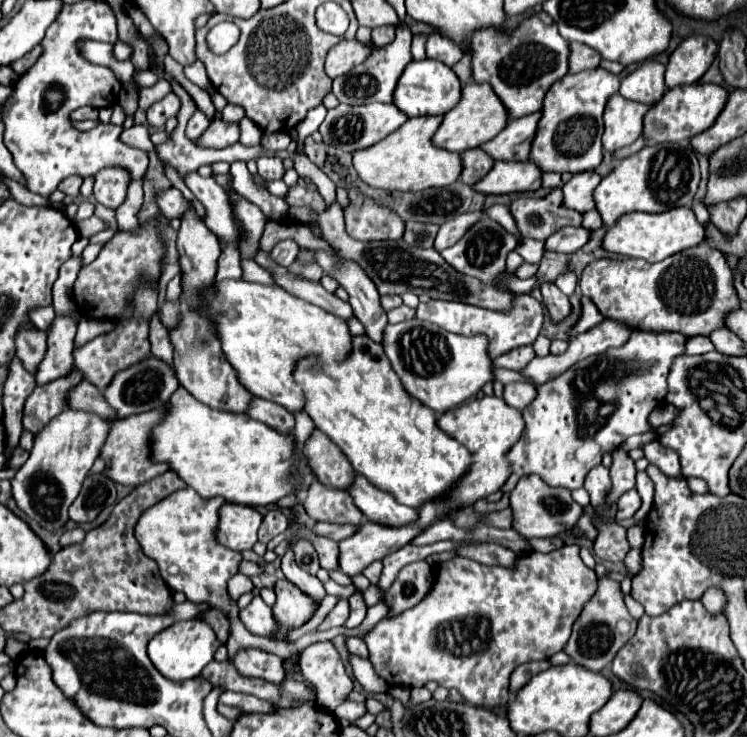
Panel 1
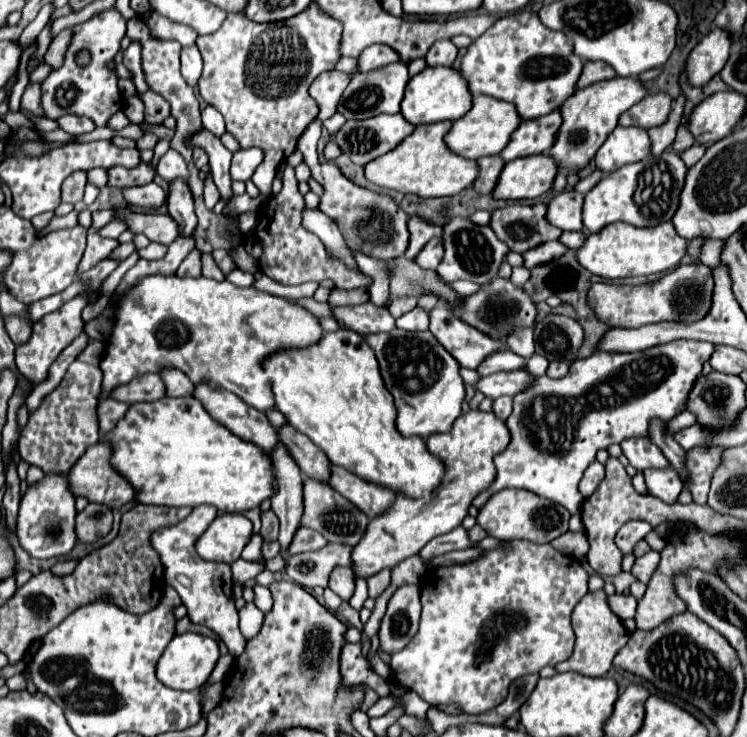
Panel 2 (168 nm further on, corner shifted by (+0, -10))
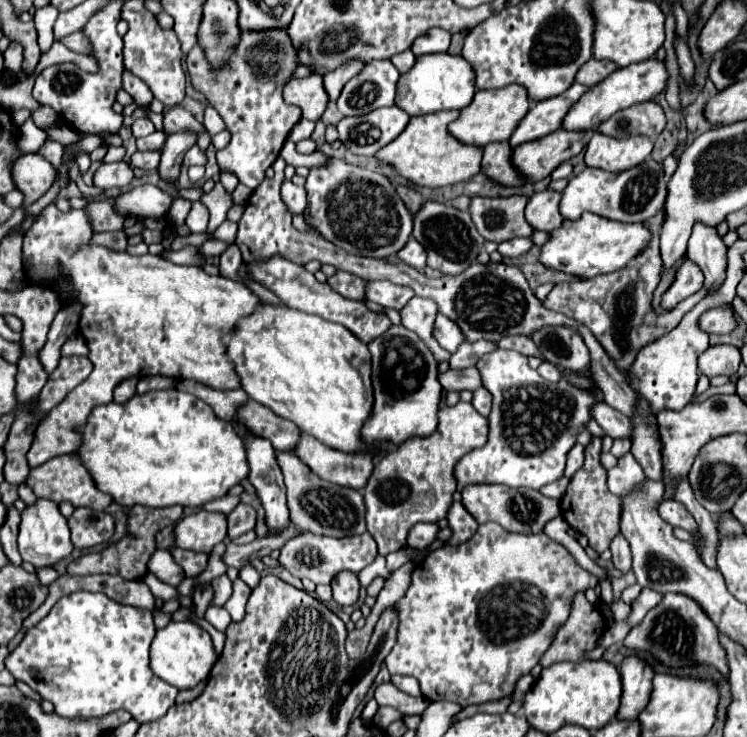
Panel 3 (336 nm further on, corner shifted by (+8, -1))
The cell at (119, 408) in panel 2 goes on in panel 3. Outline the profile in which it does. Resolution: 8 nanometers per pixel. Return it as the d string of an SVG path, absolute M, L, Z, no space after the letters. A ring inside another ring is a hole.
M124 379L124 381L114 389L114 401L116 401L116 403L128 401L128 399L136 393L136 383L138 383L138 379Z

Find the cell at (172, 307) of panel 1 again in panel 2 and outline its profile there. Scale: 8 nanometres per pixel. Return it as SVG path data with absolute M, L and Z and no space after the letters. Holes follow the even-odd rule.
M152 274L140 278L134 286L120 292L116 298L114 324L110 328L110 338L106 342L106 352L100 362L100 370L104 372L100 398L108 398L110 392L130 380L144 376L148 372L160 374L166 368L182 370L194 386L208 384L214 390L226 390L236 394L248 406L266 412L274 408L272 384L262 368L262 360L280 348L306 348L316 344L322 338L322 328L308 310L298 304L288 302L286 298L272 296L260 292L256 288L238 288L230 282L216 282L204 276L198 278L180 278L180 276L164 276Z

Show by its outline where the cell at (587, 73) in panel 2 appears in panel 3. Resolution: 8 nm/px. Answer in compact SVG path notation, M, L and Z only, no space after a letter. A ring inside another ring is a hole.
M590 59L590 61L586 61L586 63L578 69L578 73L576 73L576 81L582 83L582 85L592 87L592 85L600 83L606 75L610 75L614 69L616 69L616 65L610 63L610 61Z

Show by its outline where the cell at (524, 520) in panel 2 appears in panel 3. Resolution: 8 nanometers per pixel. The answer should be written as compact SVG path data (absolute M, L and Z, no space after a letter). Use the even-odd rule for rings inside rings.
M478 485L478 487L466 487L466 491L462 491L462 503L464 507L470 511L470 515L474 515L474 519L482 525L488 521L494 521L498 525L502 525L506 531L514 531L514 533L540 533L544 529L544 525L560 515L560 507L558 507L558 499L546 497L540 491L534 489L526 489L526 487L506 487L506 485Z

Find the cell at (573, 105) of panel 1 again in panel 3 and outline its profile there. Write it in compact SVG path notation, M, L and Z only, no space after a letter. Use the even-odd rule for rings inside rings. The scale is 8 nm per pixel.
M648 59L642 63L634 63L628 67L622 67L614 73L610 73L604 81L600 81L596 87L590 87L566 113L564 121L562 121L562 129L566 131L592 131L594 127L598 127L602 121L606 121L608 117L612 117L618 109L626 109L634 103L640 101L650 101L654 99L660 91L666 89L666 79L668 73L664 69L664 63L658 59Z

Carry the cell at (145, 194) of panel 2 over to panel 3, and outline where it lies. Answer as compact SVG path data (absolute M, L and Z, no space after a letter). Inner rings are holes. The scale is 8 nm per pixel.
M102 163L100 169L94 173L94 185L100 189L112 189L112 187L126 187L134 181L134 171L128 167L128 163Z

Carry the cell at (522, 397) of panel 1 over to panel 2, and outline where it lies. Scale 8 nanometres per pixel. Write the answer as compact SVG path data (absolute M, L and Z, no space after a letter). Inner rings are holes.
M500 396L498 400L494 400L492 412L494 412L496 418L506 420L510 416L510 412L512 412L512 396Z

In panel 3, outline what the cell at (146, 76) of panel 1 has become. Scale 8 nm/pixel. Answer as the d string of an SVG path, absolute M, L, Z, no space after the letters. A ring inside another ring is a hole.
M78 31L78 33L72 33L72 35L64 37L64 39L60 39L60 43L64 43L64 45L66 45L68 49L72 49L74 53L92 55L92 45L90 45L88 37L86 37L82 31Z

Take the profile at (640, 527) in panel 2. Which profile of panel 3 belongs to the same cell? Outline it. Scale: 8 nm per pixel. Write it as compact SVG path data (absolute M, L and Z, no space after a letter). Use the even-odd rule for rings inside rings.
M618 533L612 543L610 543L610 551L612 551L612 563L618 571L626 573L632 565L632 553L630 553L630 545L626 541L626 537L622 537L622 533Z

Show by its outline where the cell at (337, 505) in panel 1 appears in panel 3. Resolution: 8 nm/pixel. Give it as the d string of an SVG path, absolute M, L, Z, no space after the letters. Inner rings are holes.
M278 453L278 465L284 473L284 485L288 493L288 509L290 521L314 535L330 535L330 537L346 537L346 535L360 535L366 531L364 523L364 503L362 493L338 487L314 475L310 467L306 467L294 453Z

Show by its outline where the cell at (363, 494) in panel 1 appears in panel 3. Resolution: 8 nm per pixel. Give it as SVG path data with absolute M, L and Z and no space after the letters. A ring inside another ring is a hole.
M306 433L300 435L296 455L318 477L322 477L330 483L342 485L342 487L356 489L356 491L366 487L366 483L372 475L372 469L374 469L370 455L336 451L332 447L322 445L318 439L314 439L312 435L306 435Z

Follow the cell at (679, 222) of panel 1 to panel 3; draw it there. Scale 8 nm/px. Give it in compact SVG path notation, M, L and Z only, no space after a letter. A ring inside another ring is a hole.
M586 213L576 221L564 221L562 227L552 231L550 241L542 247L540 263L550 269L590 279L626 267L636 255L640 255L646 249L650 239L652 233L646 229L644 223L620 223L598 217L594 213Z

